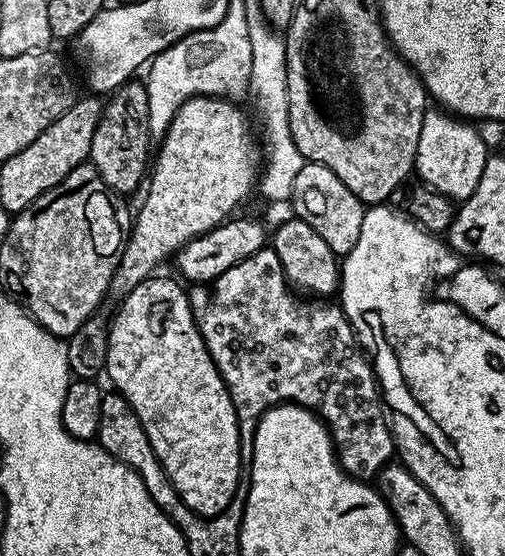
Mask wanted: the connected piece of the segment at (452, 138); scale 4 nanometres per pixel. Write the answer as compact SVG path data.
M431 107L423 114L421 139L417 139L414 176L456 203L469 200L473 191L477 191L477 183L481 183L489 156L482 135L474 127L462 117L456 117L439 107Z

